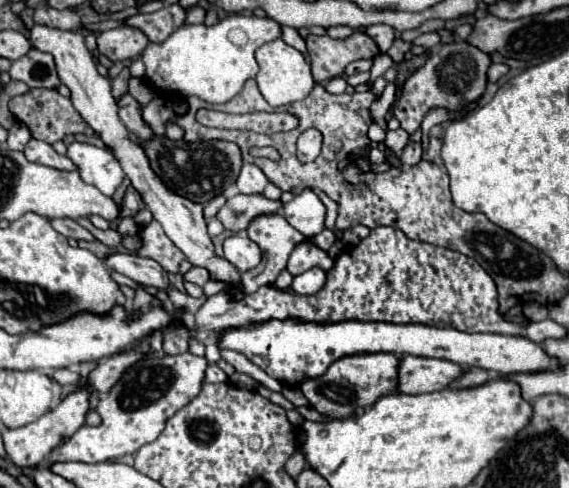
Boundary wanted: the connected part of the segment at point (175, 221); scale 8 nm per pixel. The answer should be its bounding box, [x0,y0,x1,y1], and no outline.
[31,25,243,301]

